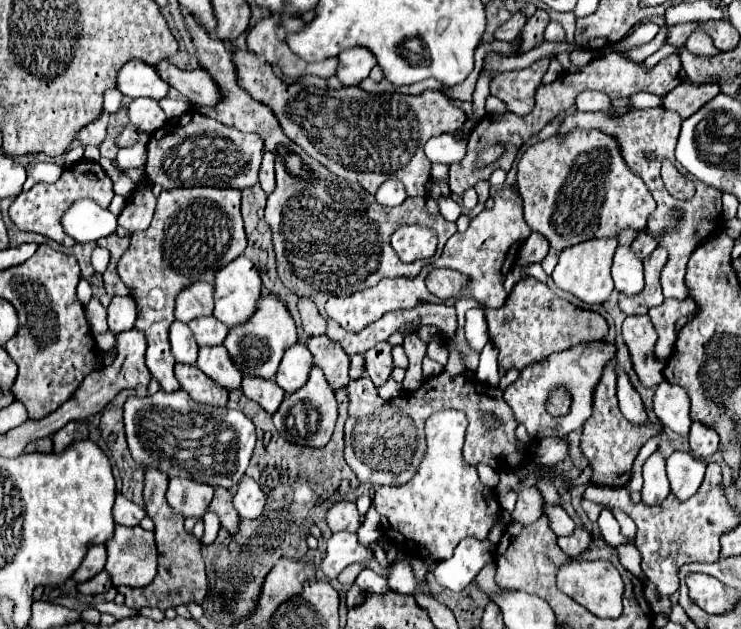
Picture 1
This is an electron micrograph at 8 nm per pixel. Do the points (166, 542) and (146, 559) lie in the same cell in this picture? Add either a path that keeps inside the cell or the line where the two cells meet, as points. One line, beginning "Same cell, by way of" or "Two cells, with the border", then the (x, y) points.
Two cells, with the border (114, 589), (123, 585), (141, 588), (153, 582), (158, 569), (158, 549), (154, 532)

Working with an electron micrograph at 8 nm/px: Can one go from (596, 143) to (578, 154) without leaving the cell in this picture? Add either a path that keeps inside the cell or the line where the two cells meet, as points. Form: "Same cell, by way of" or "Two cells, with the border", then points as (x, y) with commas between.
Same cell, by way of (585, 145)

